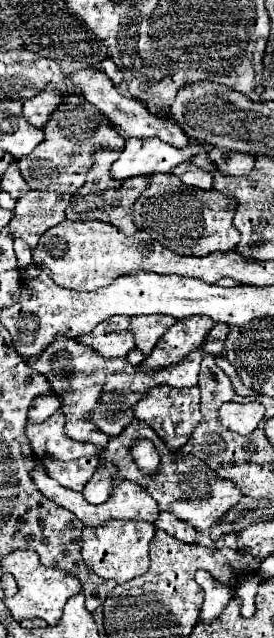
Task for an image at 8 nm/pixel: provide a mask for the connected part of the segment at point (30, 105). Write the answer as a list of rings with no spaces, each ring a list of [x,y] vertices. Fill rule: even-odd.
[[[45,91],[45,93],[39,93],[37,97],[29,99],[23,103],[23,117],[43,129],[47,119],[51,117],[51,113],[55,111],[55,107],[59,107],[59,103],[63,103],[63,95],[55,95],[53,91]]]

